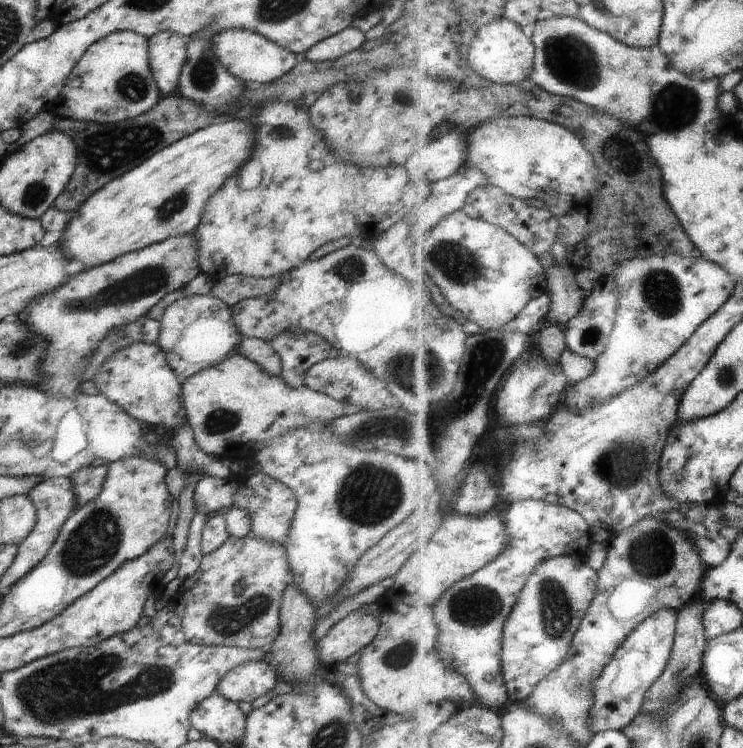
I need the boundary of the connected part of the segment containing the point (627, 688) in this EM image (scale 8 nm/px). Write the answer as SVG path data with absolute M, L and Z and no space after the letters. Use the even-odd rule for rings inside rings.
M664 609L638 626L628 641L618 650L617 656L606 667L595 686L595 707L593 708L593 729L602 731L624 731L643 712L649 690L669 668L677 640L676 624L679 610Z

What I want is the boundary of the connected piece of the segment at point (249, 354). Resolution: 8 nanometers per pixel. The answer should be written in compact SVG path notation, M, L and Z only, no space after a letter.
M243 337L243 341L240 343L236 353L255 362L269 375L272 375L273 377L281 377L283 368L280 357L266 341Z

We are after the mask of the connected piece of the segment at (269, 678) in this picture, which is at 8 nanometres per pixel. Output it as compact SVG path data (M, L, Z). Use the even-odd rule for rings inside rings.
M250 661L230 669L218 681L215 692L236 704L253 700L259 703L279 684L277 674L267 662Z

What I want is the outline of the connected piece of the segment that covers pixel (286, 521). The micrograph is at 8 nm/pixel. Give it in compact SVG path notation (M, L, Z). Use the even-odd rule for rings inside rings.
M261 472L239 482L233 506L250 513L253 536L277 542L283 546L297 507L297 500L291 488Z

